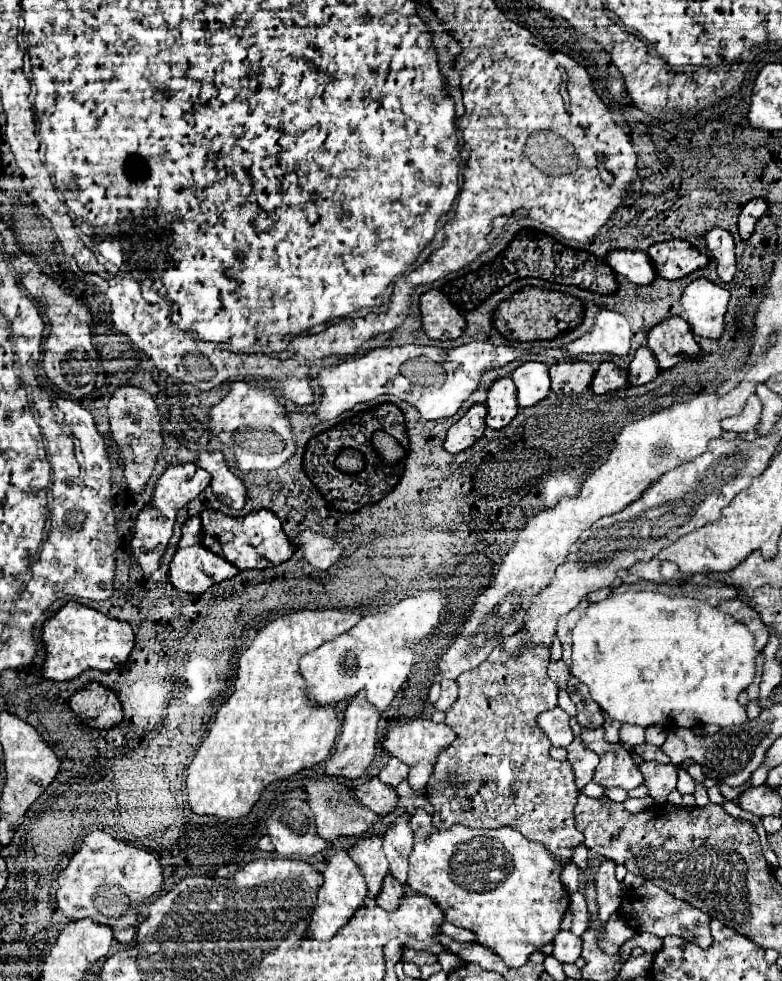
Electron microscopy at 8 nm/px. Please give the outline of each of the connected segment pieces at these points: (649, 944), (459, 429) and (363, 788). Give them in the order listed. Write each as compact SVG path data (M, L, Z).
M636 932L634 936L626 941L621 947L622 963L625 963L635 947L640 947L644 952L656 953L662 947L662 939L646 932Z
M472 404L468 408L468 412L456 422L450 426L450 430L446 432L446 438L444 438L444 448L452 454L468 448L474 444L476 438L480 438L484 434L484 428L486 428L486 406L484 404Z
M376 776L370 778L368 782L356 786L354 794L358 796L358 800L362 800L362 804L366 804L370 810L374 810L380 816L392 812L398 804L396 790L386 786L384 782L380 782Z

